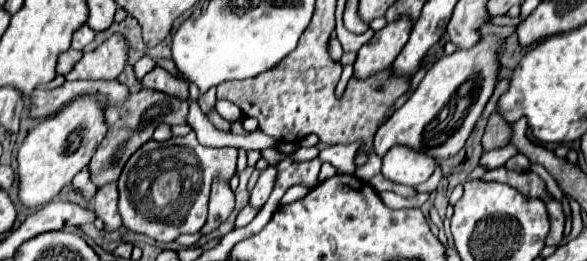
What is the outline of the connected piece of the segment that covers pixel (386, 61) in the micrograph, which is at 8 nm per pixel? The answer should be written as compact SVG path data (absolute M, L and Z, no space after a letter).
M405 16L375 32L375 36L357 52L357 60L353 64L355 78L365 80L389 68L403 50L403 46L407 44L411 26L413 22Z

